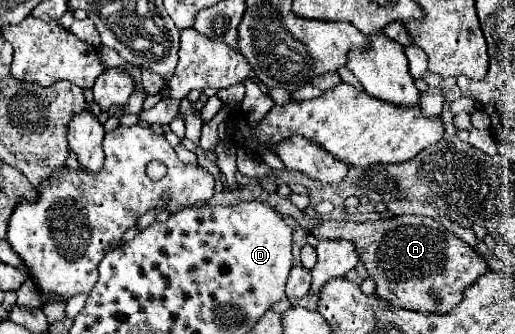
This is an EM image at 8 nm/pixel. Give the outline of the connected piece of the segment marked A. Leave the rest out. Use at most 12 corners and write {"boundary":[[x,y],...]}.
{"boundary":[[258,182],[204,206],[258,200],[316,240],[352,242],[376,296],[448,314],[488,270],[426,216],[312,220]]}

